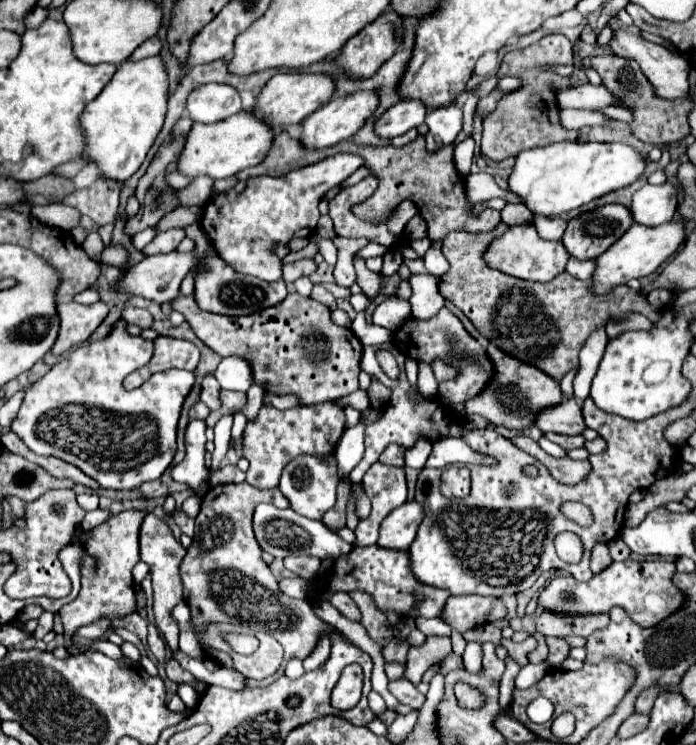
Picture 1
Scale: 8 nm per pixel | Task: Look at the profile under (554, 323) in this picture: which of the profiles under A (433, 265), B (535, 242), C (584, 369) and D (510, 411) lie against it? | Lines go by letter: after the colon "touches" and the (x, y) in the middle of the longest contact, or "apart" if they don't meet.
A: touches (447, 261)
B: touches (508, 273)
C: touches (585, 343)
D: touches (524, 362)

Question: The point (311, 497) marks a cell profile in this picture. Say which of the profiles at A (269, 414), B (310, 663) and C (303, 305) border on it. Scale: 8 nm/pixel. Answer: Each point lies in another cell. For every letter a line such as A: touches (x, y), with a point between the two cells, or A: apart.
A: touches (302, 455)
B: apart
C: apart

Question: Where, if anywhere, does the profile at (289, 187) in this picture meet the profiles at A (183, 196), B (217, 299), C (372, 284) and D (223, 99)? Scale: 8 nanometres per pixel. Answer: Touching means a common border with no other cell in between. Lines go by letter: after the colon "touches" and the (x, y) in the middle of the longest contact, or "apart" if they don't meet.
A: touches (208, 200)
B: touches (241, 272)
C: apart
D: apart

